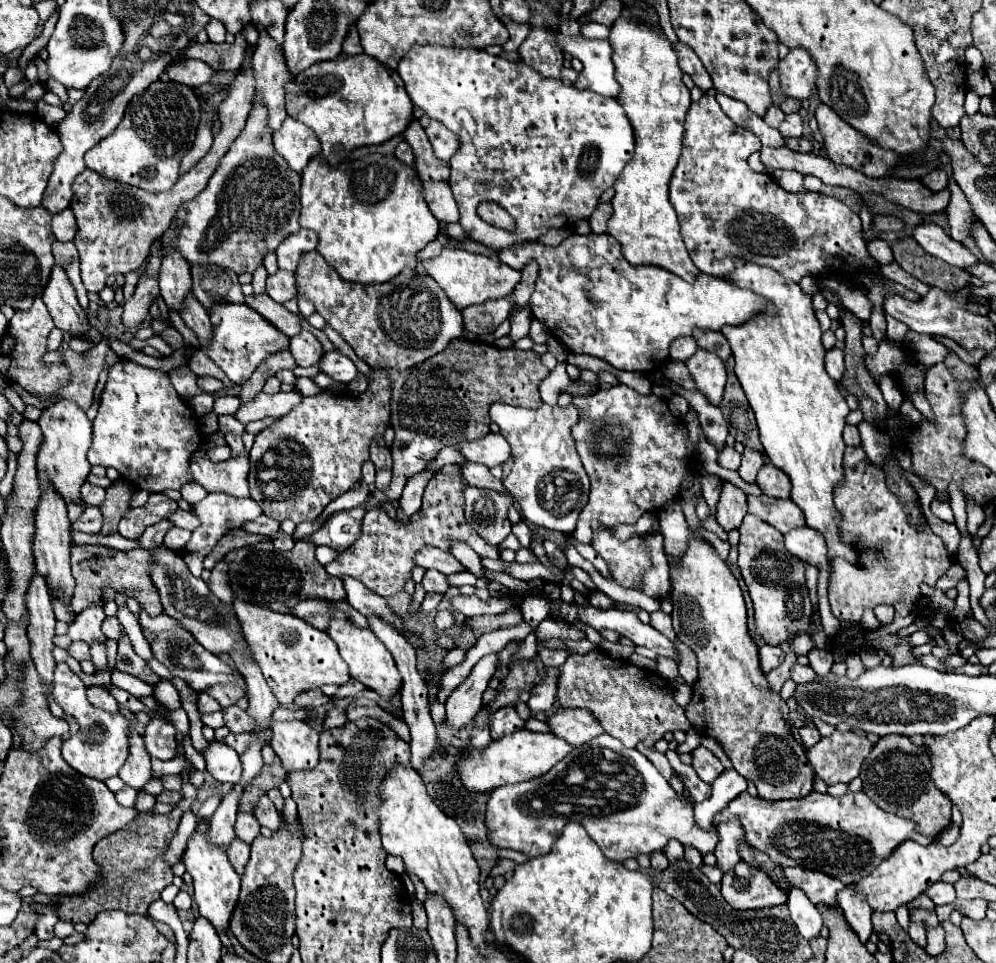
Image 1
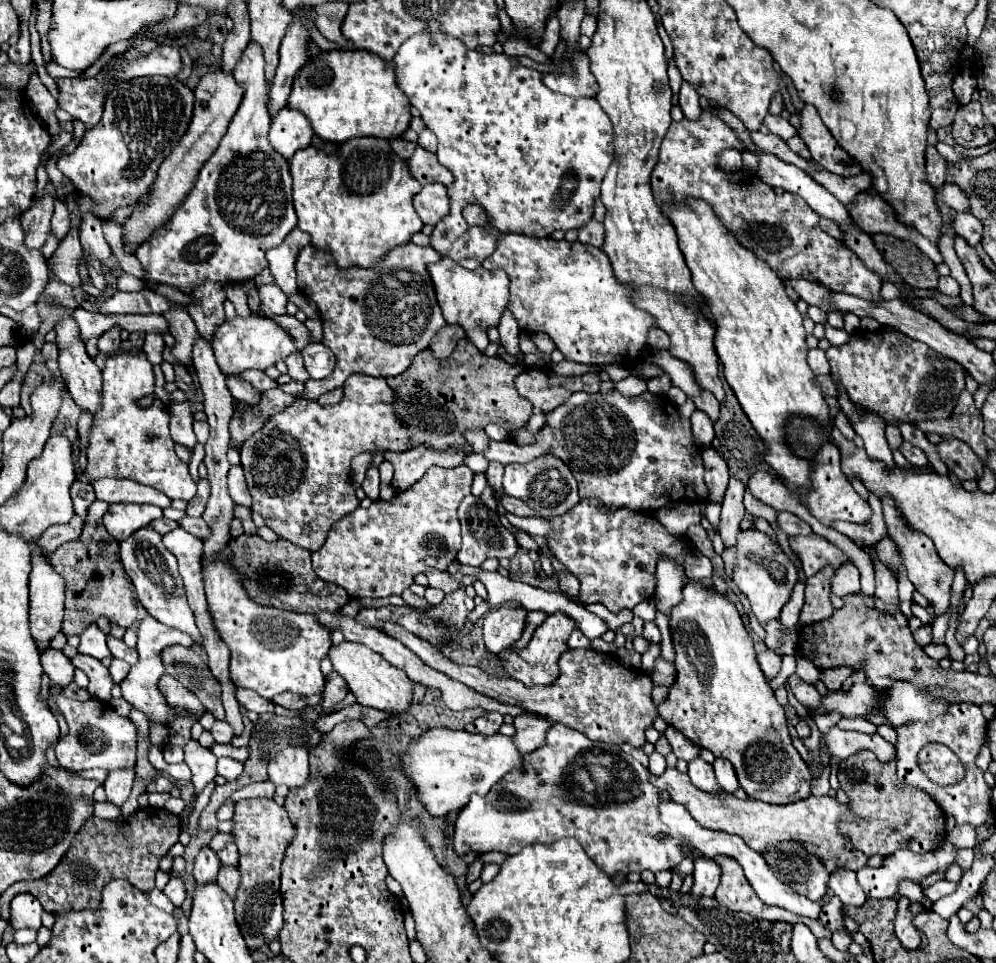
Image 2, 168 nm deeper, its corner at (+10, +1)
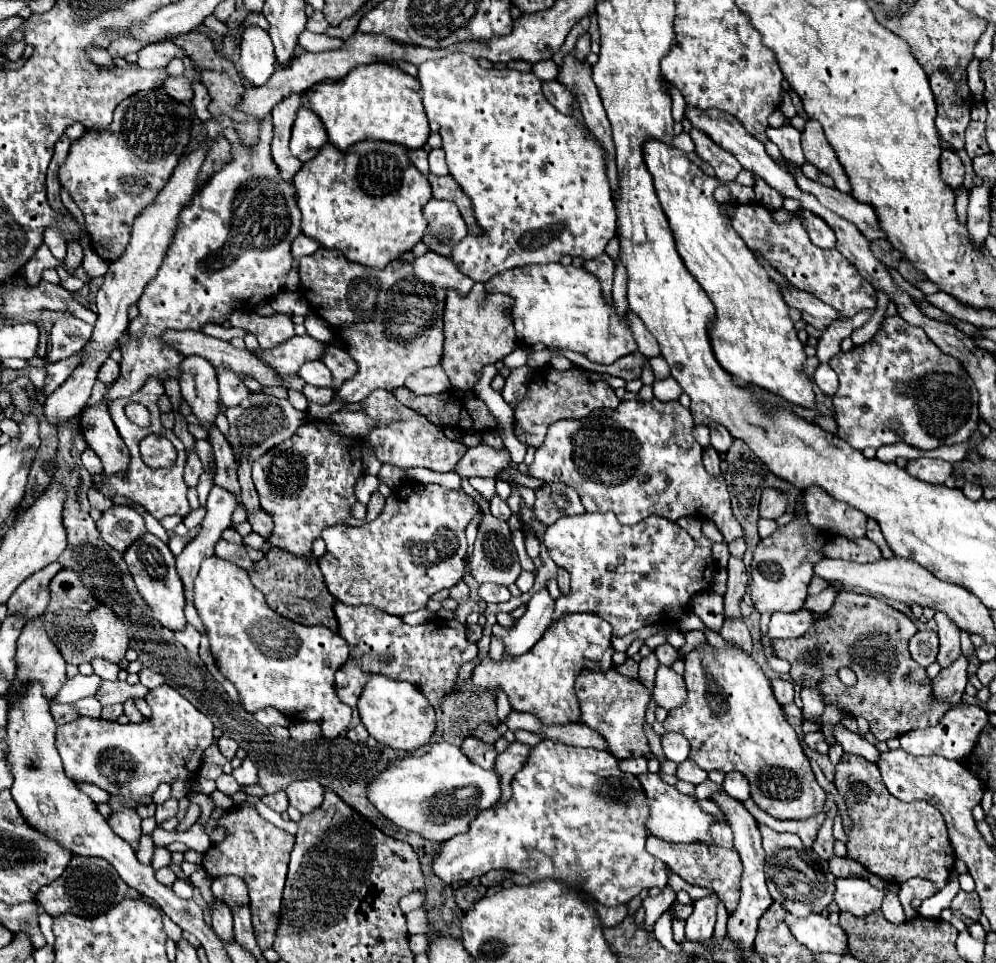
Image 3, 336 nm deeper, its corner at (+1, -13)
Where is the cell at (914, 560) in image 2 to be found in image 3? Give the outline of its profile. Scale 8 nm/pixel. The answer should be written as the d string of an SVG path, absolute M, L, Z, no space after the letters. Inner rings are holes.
M935 610L935 624L937 624L937 632L939 632L939 656L937 662L941 664L941 668L949 666L953 662L953 658L957 658L961 654L961 646L959 646L959 626L945 616L945 612Z

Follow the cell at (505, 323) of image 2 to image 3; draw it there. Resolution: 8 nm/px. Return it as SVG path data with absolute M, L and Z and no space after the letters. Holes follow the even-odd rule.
M521 366L521 368L513 368L507 382L505 382L505 388L501 390L503 398L507 404L515 406L527 392L527 384L529 384L529 378L531 378L531 368L529 366Z

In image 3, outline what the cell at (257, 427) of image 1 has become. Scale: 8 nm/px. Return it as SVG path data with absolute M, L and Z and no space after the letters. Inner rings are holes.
M199 507L196 510L193 510L191 514L186 516L183 519L183 523L189 529L194 528L195 526L198 526L203 522L205 514L206 514L206 508Z

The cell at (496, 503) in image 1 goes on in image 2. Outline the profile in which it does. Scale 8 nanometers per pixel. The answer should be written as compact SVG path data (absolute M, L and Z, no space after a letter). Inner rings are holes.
M472 494L466 496L458 508L460 524L462 524L462 548L458 552L458 562L466 566L480 566L486 558L512 558L518 550L514 534L500 524L498 512L492 512L480 498Z

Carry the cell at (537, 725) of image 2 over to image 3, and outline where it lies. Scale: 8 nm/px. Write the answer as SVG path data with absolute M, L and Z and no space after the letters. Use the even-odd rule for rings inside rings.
M515 740L509 744L509 748L505 752L501 752L497 756L495 770L501 774L501 788L503 788L499 802L507 802L507 798L511 796L511 780L521 770L521 766L525 766L525 758L529 758L531 748L533 746Z

